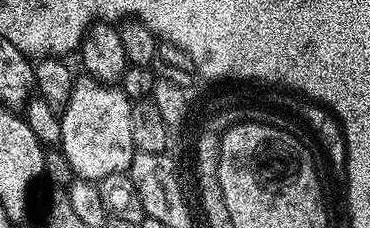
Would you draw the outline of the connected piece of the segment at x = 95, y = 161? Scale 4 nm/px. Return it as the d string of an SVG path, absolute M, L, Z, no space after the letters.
M77 77L70 100L60 114L62 136L58 146L64 151L77 179L99 184L114 172L126 172L132 166L137 148L130 128L133 99L128 99L116 84L100 82L97 78Z

